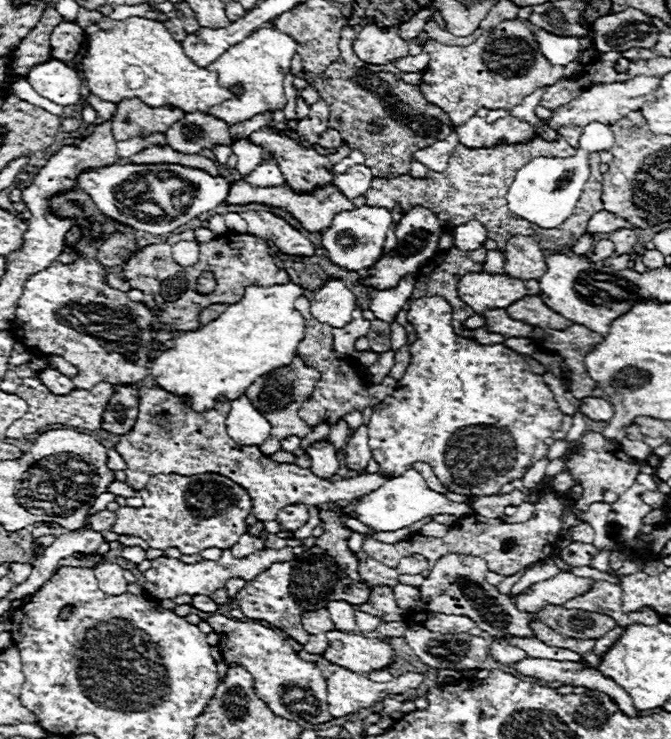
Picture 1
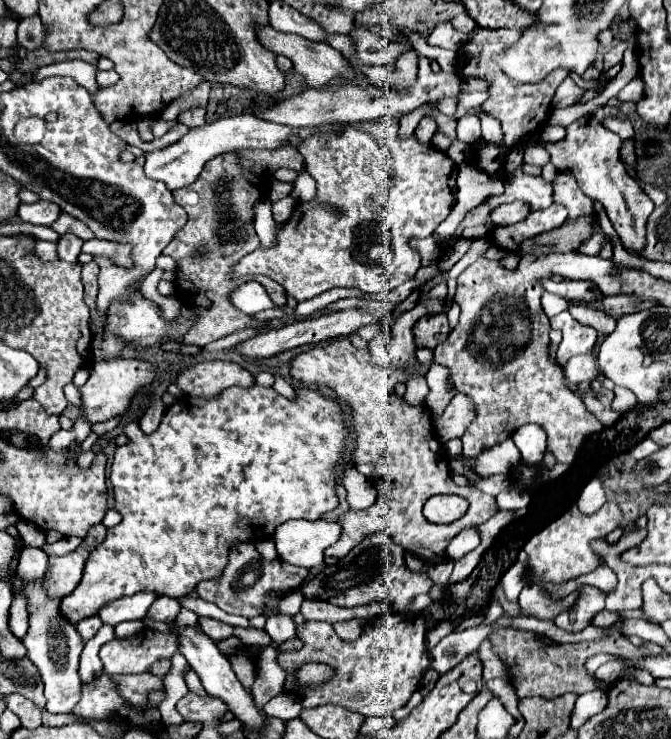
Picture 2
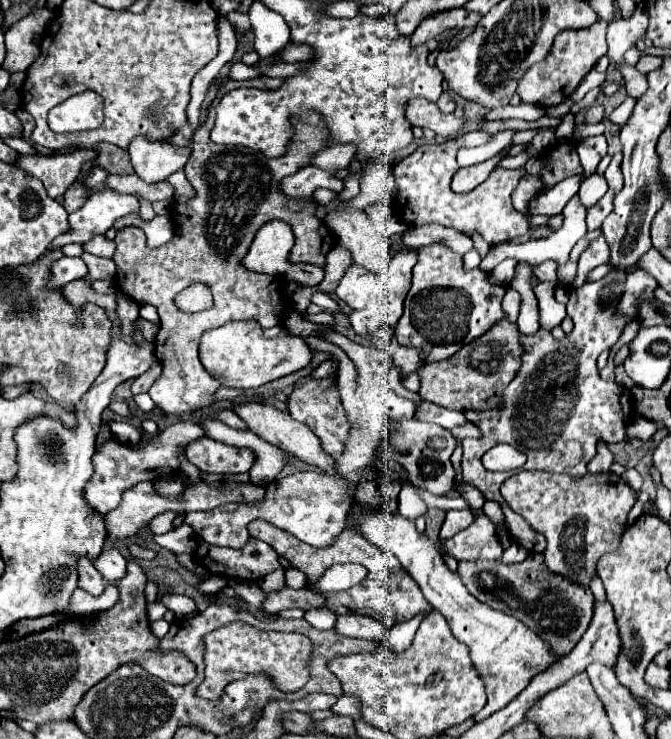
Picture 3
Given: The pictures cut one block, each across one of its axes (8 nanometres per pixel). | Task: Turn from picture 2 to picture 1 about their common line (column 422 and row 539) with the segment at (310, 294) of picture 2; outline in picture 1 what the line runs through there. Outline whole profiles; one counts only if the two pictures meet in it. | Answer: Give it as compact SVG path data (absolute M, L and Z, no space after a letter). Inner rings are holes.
M156 474L148 480L140 496L144 498L140 510L119 507L112 532L140 536L150 548L166 550L174 546L182 554L198 554L206 548L230 548L244 532L260 534L256 526L248 528L244 524L244 512L248 510L250 500L248 492L220 474L196 474L190 478L182 478L180 474ZM212 516L216 520L214 524L196 524Z

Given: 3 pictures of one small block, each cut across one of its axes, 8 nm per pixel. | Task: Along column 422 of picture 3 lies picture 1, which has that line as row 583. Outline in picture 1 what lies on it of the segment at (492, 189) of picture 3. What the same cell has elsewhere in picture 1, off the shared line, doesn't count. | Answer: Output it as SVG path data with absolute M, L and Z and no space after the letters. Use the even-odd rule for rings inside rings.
M286 546L286 548L280 548L280 550L272 550L272 548L264 548L264 550L256 550L254 554L246 556L246 558L234 558L230 548L226 548L222 552L222 558L216 560L216 562L198 562L198 564L184 564L182 560L178 558L156 558L152 560L152 568L144 572L144 590L156 598L176 598L180 594L188 594L188 596L194 596L194 594L206 594L210 596L214 590L218 588L224 588L226 580L230 578L242 578L242 580L254 580L258 574L266 572L274 562L290 562L294 560L296 556L292 554L292 548Z

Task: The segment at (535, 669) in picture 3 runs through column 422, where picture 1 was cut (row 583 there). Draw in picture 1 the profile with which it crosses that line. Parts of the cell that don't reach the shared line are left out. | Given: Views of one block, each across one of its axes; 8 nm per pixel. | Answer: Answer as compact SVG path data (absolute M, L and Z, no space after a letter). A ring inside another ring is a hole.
M560 572L558 576L532 584L526 594L520 594L514 604L518 610L528 612L528 610L540 610L542 606L556 604L562 606L566 600L572 600L576 596L582 596L594 586L592 578L580 578L570 572Z

